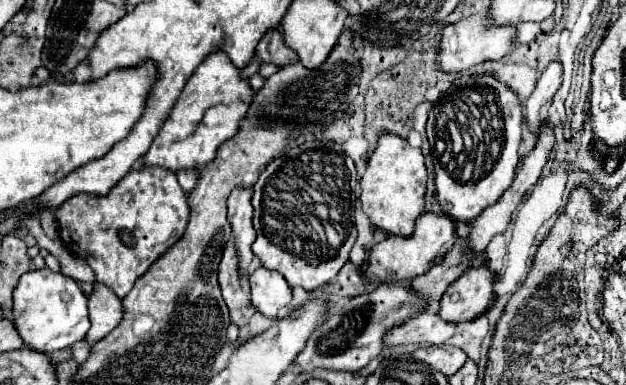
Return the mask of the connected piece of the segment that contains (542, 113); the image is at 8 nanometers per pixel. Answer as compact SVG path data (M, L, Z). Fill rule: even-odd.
M559 61L551 63L543 71L541 79L535 85L535 91L531 93L531 97L525 103L525 123L533 135L537 135L539 125L543 125L543 121L549 119L549 107L551 107L557 87L561 85L561 75L563 75L561 63Z

